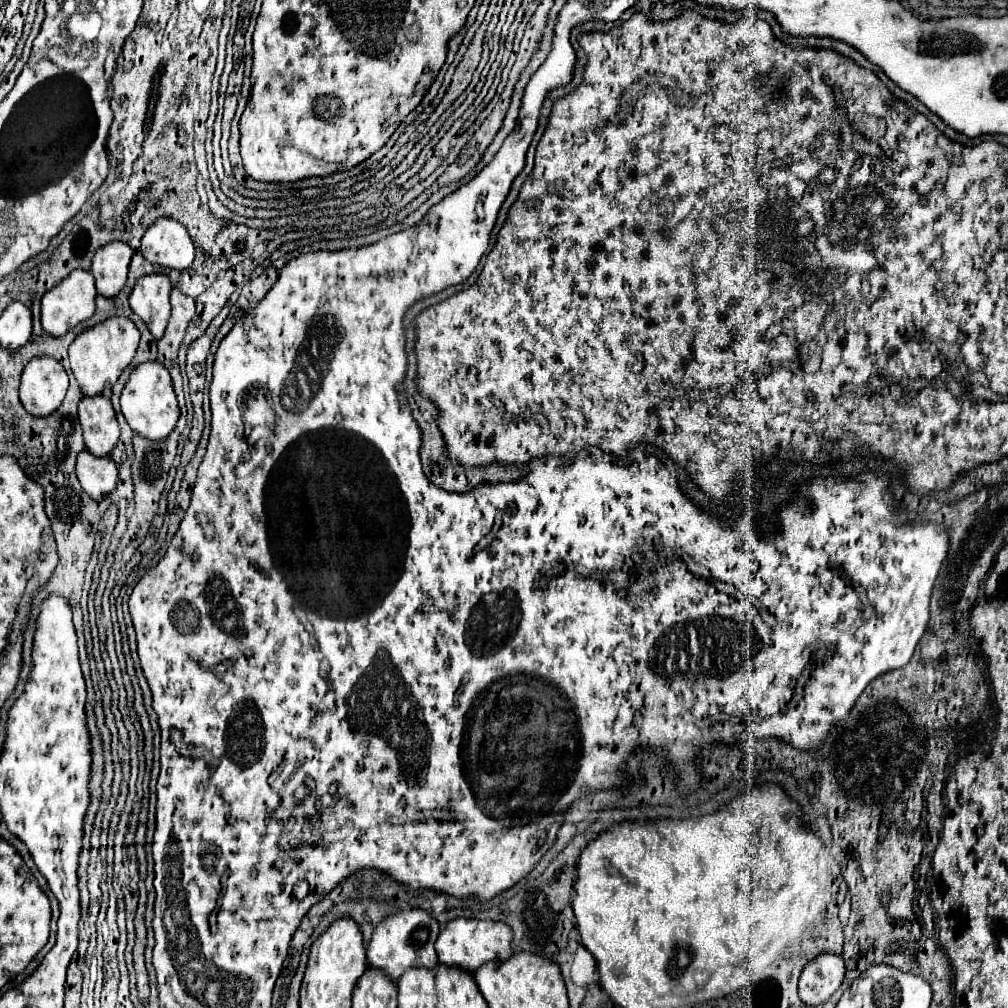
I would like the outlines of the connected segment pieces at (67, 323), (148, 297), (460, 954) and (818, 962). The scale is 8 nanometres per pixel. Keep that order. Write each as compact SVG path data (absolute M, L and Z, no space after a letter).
M74 270L42 298L42 326L50 336L62 336L94 314L96 286L88 270Z
M154 272L138 278L130 294L132 310L148 324L156 340L162 338L170 318L170 290L170 278Z
M474 918L450 920L436 940L436 954L440 964L460 966L466 972L476 972L486 962L494 962L494 960L504 962L512 956L510 926L494 920L474 920Z
M820 954L806 964L798 982L800 1000L808 1006L824 1004L844 980L844 960L838 954Z

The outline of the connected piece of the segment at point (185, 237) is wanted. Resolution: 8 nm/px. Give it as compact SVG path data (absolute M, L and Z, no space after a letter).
M158 218L152 222L142 236L140 252L148 262L176 270L190 268L194 262L194 242L184 224L174 218Z

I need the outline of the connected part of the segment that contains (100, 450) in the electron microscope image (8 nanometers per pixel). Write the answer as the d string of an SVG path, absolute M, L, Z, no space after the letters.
M84 396L78 408L86 448L96 456L108 456L120 436L120 426L110 398Z

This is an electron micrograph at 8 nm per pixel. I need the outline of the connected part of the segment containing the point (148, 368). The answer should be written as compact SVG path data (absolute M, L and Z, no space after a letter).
M158 360L144 362L144 364L138 364L136 368L132 368L130 378L122 390L120 404L122 404L122 414L128 420L130 428L152 440L166 438L174 430L174 426L180 418L180 408L176 402L174 386L172 386L172 376L166 370L166 366L162 366L162 362L158 362Z

